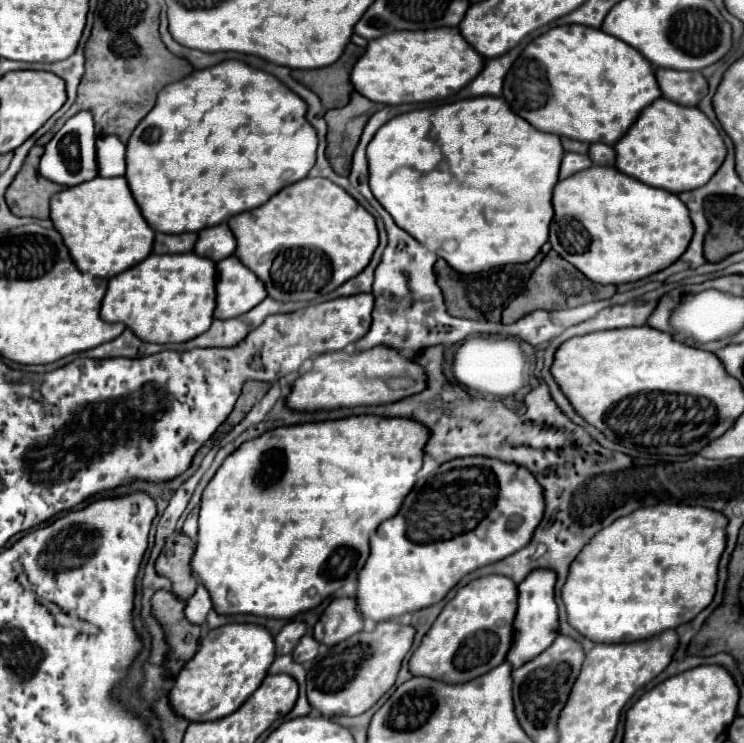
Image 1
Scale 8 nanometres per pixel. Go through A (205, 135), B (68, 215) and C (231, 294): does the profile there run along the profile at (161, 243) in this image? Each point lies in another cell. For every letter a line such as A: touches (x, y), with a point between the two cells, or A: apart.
A: touches (176, 233)
B: touches (153, 242)
C: apart

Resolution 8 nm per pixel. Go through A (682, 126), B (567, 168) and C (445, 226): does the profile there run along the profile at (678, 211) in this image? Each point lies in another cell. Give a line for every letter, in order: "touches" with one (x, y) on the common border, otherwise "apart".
A: touches (644, 181)
B: touches (577, 172)
C: touches (553, 210)

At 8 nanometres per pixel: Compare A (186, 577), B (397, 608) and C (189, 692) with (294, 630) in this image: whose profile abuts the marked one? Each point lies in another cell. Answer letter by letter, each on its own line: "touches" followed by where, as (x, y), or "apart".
A: apart
B: apart
C: touches (275, 644)

